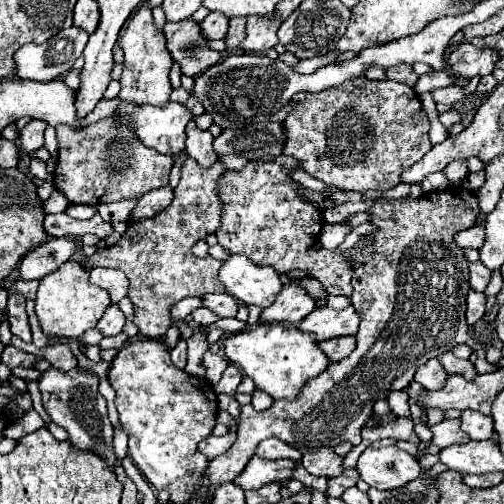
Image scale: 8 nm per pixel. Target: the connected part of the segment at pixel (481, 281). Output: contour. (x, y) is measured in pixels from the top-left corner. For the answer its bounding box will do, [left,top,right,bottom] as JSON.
[470,262,492,292]

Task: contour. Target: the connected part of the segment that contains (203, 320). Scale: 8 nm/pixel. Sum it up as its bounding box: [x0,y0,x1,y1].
[192,308,218,326]

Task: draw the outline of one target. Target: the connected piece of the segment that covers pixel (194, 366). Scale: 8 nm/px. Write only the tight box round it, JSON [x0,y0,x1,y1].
[186,332,208,378]

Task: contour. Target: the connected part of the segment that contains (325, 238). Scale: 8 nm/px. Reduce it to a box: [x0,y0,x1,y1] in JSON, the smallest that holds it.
[318,222,350,250]

